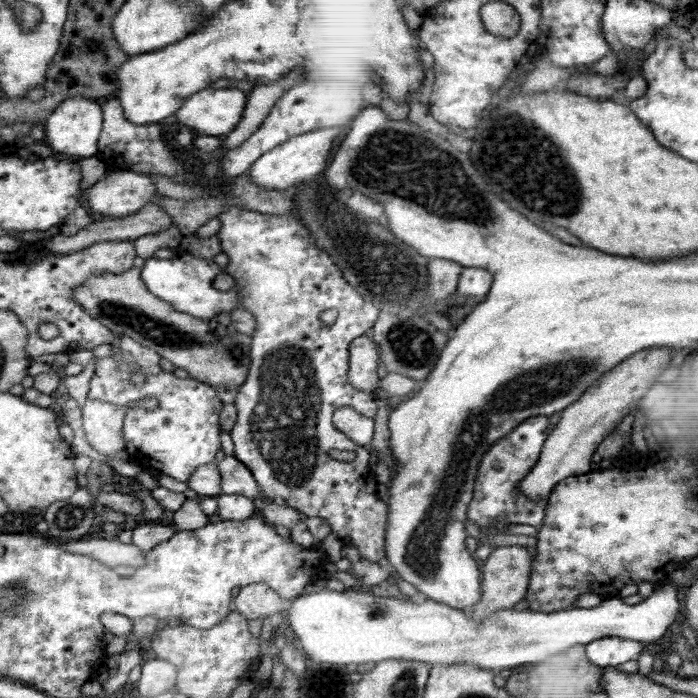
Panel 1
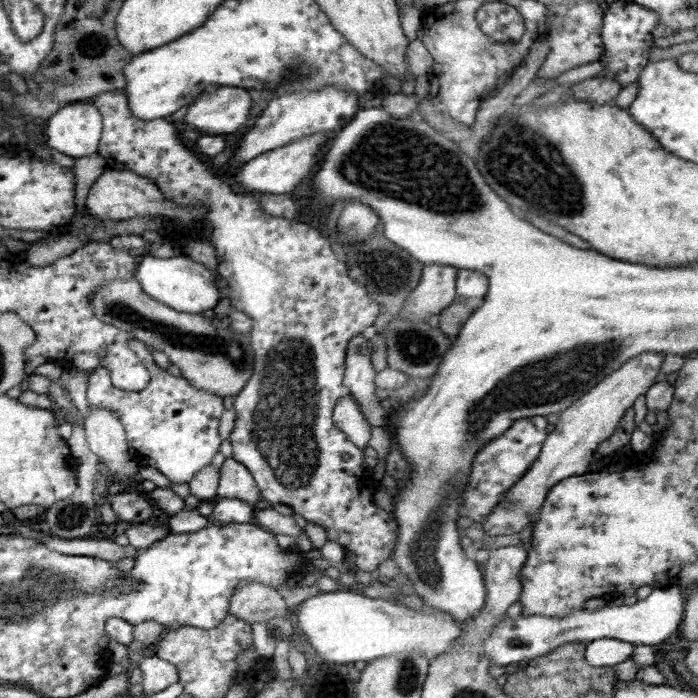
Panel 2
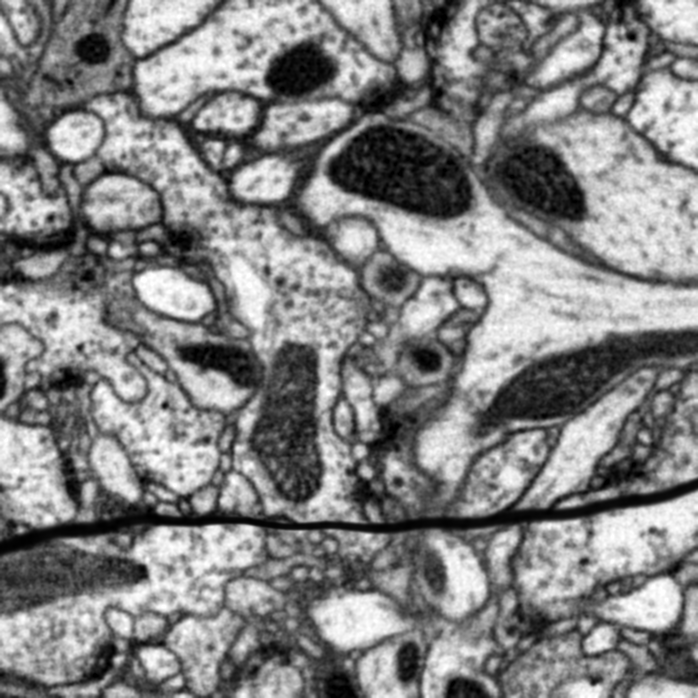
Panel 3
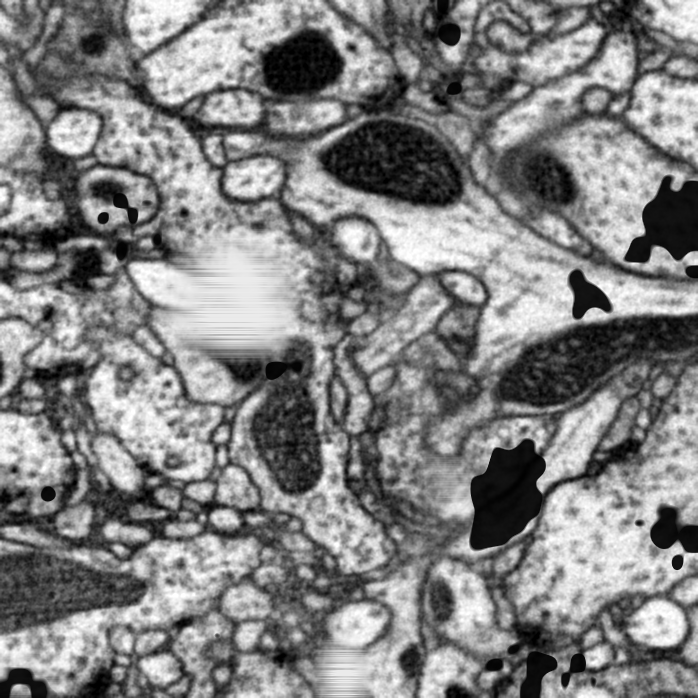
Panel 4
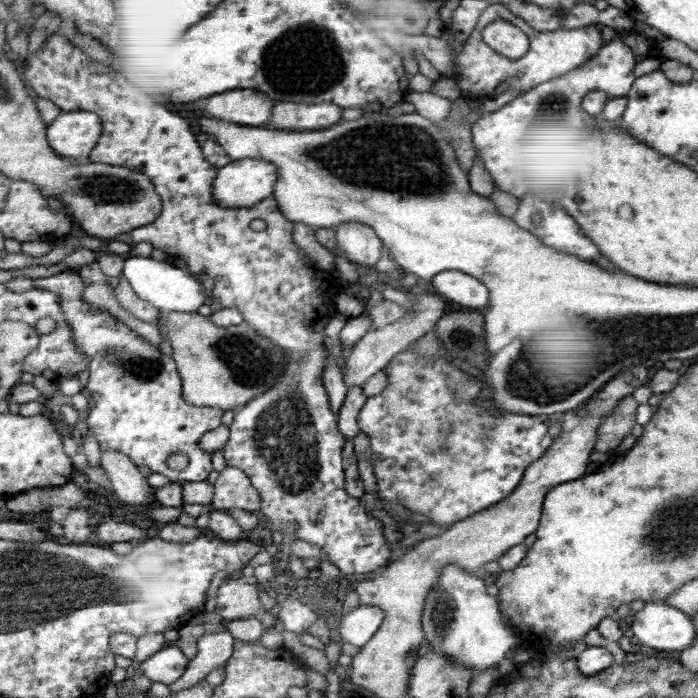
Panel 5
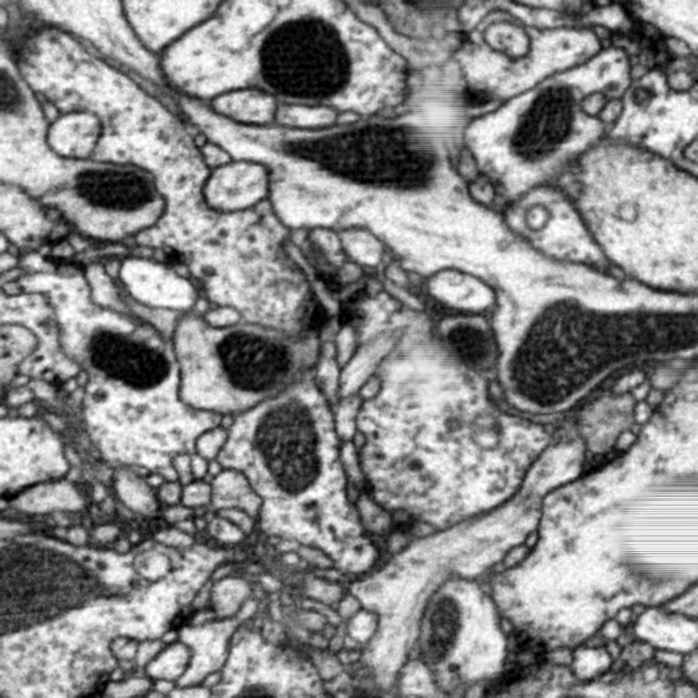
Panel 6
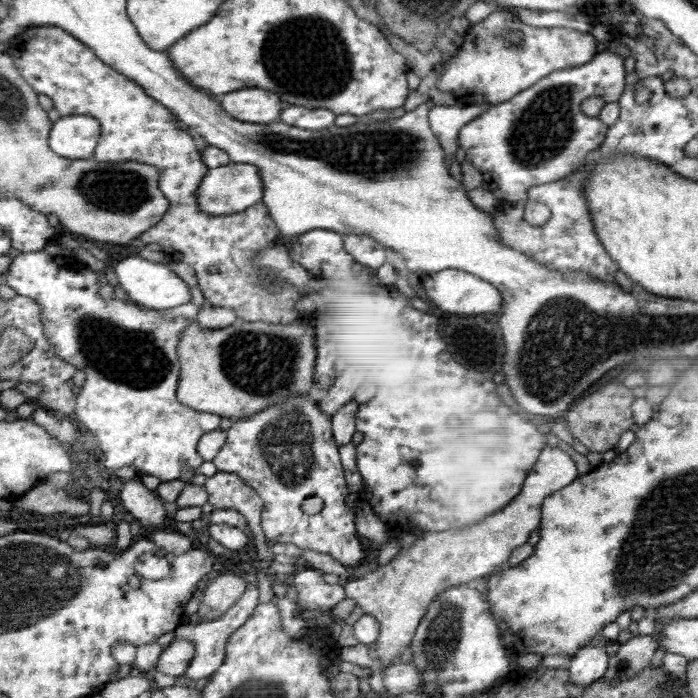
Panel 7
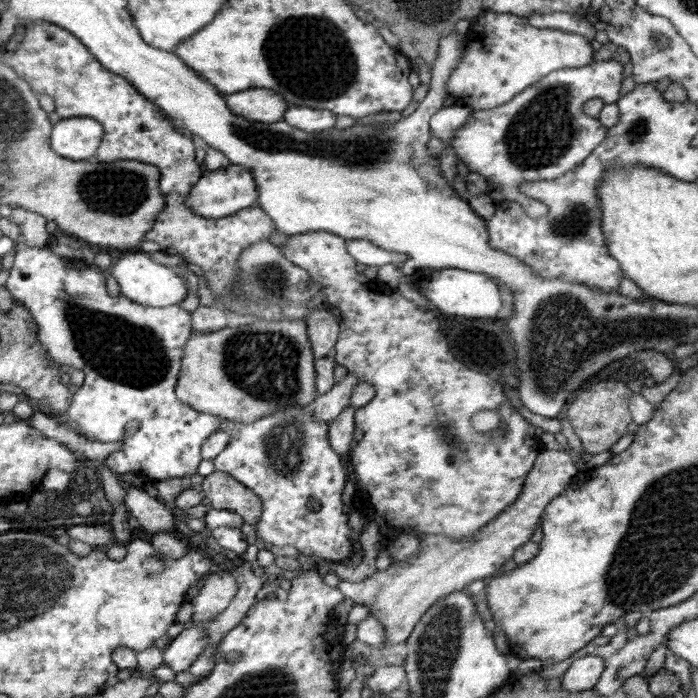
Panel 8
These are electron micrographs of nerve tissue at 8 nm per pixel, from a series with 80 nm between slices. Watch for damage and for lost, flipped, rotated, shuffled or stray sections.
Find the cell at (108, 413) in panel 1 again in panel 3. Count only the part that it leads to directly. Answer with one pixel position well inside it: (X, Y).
(110, 462)

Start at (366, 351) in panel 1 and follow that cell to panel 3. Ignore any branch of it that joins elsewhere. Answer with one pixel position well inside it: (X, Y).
(357, 387)

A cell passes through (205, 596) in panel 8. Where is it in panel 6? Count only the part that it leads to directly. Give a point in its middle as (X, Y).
(226, 596)

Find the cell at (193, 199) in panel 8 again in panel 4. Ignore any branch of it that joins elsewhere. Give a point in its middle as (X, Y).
(259, 177)

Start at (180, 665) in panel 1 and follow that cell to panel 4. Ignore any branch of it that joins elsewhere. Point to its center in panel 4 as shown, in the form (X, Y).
(190, 646)

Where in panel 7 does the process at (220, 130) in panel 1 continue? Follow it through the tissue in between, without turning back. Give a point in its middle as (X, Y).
(256, 106)

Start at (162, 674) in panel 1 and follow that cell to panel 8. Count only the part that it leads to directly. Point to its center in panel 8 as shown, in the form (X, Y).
(180, 653)

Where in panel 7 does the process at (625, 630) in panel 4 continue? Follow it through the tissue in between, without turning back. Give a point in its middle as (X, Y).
(693, 638)

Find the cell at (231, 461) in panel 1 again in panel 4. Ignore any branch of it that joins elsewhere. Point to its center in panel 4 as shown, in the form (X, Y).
(234, 490)

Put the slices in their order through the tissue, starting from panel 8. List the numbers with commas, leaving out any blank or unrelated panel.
8, 7, 6, 5, 4, 3, 2, 1

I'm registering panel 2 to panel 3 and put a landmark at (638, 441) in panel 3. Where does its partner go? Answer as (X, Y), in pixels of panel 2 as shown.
(637, 428)

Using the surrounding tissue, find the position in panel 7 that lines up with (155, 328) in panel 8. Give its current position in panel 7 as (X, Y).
(155, 328)

